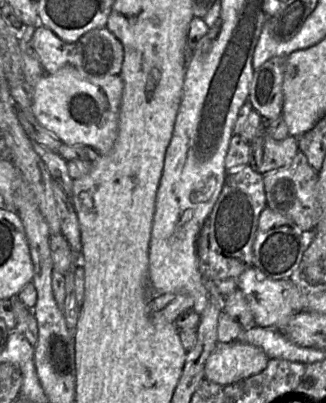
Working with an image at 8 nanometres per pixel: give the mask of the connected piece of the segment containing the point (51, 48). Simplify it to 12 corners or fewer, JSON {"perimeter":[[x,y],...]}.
{"perimeter":[[38,23],[44,73],[71,65],[85,78],[118,75],[123,46],[107,27],[72,43]]}

